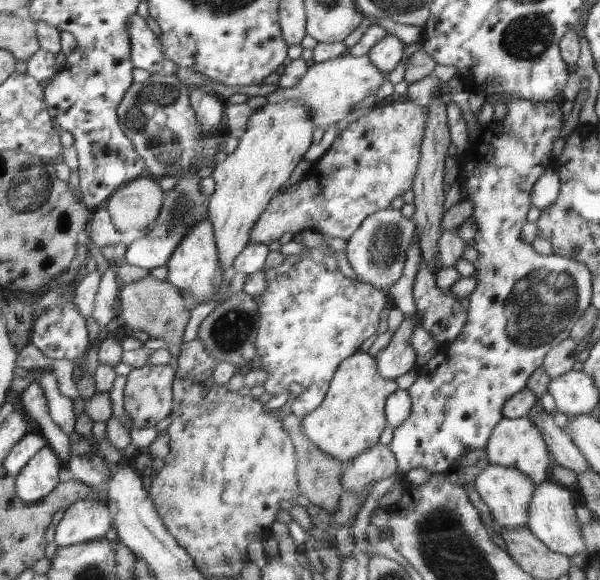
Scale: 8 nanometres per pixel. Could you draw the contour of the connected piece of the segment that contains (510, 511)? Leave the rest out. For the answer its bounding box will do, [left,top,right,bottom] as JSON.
[474,464,536,528]

